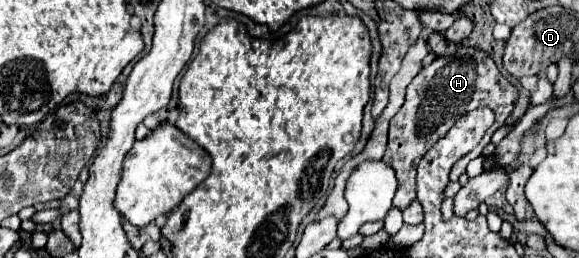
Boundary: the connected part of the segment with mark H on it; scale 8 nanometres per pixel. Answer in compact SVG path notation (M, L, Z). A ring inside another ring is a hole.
M457 45L457 51L451 57L439 57L429 67L421 69L415 81L407 87L407 97L401 111L397 111L389 125L389 143L383 161L389 161L399 181L393 207L403 211L415 201L417 161L453 127L463 113L469 113L481 105L489 105L495 111L495 125L491 129L493 133L511 115L515 103L517 89L499 73L495 61L481 49Z

